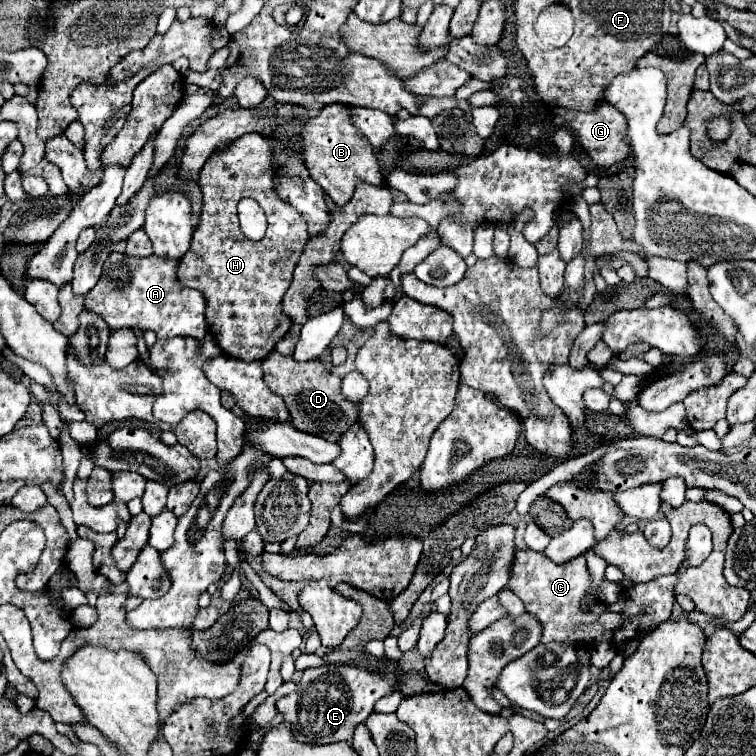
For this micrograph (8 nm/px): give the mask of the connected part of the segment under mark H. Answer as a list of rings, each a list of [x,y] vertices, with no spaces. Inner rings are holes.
[[[250,133],[240,141],[232,143],[228,149],[212,155],[204,169],[200,171],[200,189],[204,195],[204,207],[200,225],[194,231],[190,249],[180,259],[178,279],[184,287],[196,289],[206,299],[206,323],[208,331],[224,351],[224,355],[240,359],[240,361],[262,361],[276,343],[290,331],[292,319],[282,311],[282,299],[292,283],[292,273],[298,263],[298,257],[304,251],[304,243],[308,243],[308,223],[304,223],[302,215],[288,203],[280,199],[274,191],[274,179],[280,161],[270,153],[270,145],[264,137]],[[242,197],[254,197],[266,213],[268,229],[260,241],[250,241],[238,225],[237,205]]]

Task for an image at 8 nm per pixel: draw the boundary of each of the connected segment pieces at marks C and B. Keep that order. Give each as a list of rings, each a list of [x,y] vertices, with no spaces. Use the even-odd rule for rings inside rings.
[[[516,549],[516,559],[512,563],[508,587],[526,605],[526,611],[530,611],[542,621],[544,625],[542,643],[558,641],[558,643],[594,645],[606,641],[620,645],[642,635],[648,625],[664,623],[670,617],[672,601],[674,601],[674,591],[672,591],[674,581],[676,575],[658,577],[652,583],[634,585],[632,589],[622,591],[620,599],[614,605],[594,601],[592,609],[588,613],[582,613],[580,599],[582,595],[586,595],[586,589],[590,585],[590,575],[586,571],[586,563],[582,561],[582,555],[568,563],[556,565],[550,559],[544,559],[542,553]]]
[[[326,105],[318,117],[308,119],[302,131],[302,145],[310,177],[328,193],[332,203],[346,203],[348,199],[352,199],[352,183],[382,183],[382,173],[376,155],[368,139],[364,139],[352,125],[346,105]]]

